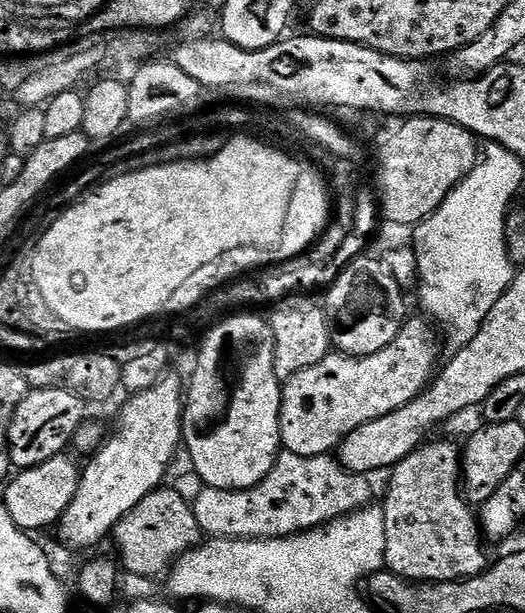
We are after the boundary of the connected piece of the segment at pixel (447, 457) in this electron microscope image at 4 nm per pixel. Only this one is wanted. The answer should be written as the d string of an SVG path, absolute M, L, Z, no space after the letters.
M428 440L414 449L408 457L390 470L387 498L381 501L385 515L386 568L406 581L463 581L475 577L488 568L487 553L483 550L485 538L476 514L461 488L461 449L451 441Z

